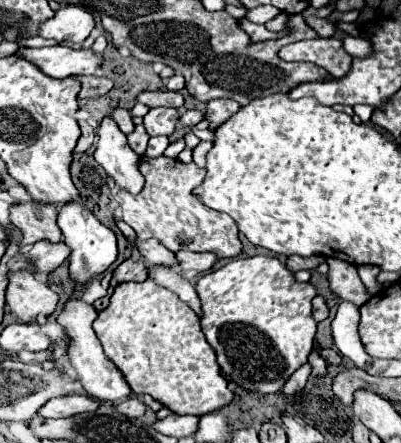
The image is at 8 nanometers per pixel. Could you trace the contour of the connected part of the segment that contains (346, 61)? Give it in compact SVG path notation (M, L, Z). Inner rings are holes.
M337 37L297 41L297 43L285 45L279 51L279 57L285 61L311 61L327 69L331 77L347 75L351 69L351 61L353 61L353 57L343 49L343 41Z

